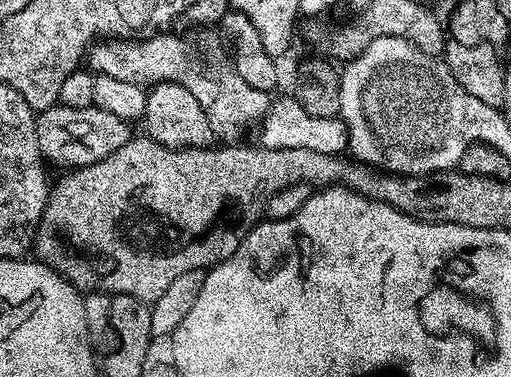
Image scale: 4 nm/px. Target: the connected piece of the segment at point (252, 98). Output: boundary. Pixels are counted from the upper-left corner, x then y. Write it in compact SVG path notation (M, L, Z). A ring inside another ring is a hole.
M161 30L144 38L101 38L89 45L87 64L94 73L135 82L142 86L170 82L191 90L191 94L199 98L199 106L203 106L203 114L207 114L214 133L218 137L225 136L228 132L237 132L240 128L247 127L252 120L253 123L260 121L269 108L271 96L270 93L251 86L251 82L247 82L247 78L243 78L243 74L237 72L237 65L230 49L229 52L225 49L226 41L213 32L216 31L193 30L188 34L178 34L172 30Z

